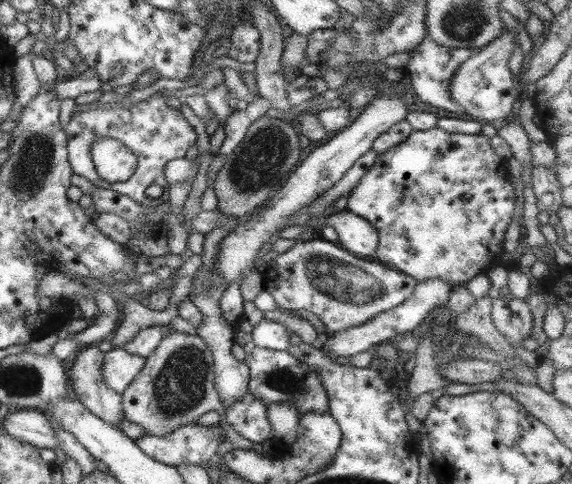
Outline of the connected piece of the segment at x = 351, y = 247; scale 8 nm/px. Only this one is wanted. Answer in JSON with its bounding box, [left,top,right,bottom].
[326,210,378,259]

